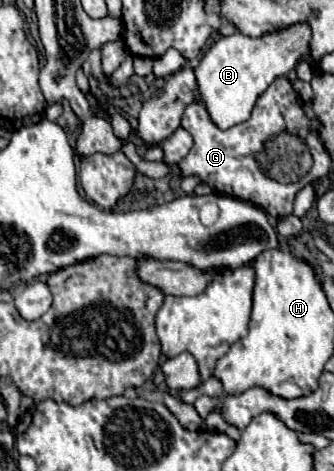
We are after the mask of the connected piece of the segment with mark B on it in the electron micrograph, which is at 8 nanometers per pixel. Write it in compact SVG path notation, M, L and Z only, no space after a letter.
M293 23L285 29L265 33L257 39L233 33L221 37L195 67L195 77L203 103L207 103L209 115L217 127L233 127L243 123L251 115L251 107L259 95L281 75L289 75L297 63L309 55L311 27L307 23Z

